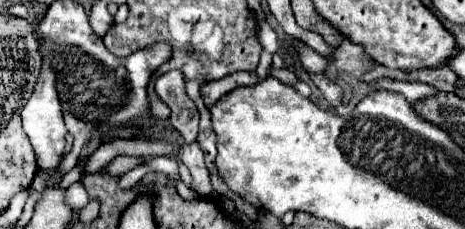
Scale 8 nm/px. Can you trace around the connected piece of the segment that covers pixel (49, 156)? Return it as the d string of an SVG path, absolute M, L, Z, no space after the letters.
M44 59L42 65L42 73L40 79L36 83L36 89L32 93L32 97L28 99L26 107L22 109L22 127L26 131L26 135L30 137L30 143L34 147L36 159L38 159L38 167L42 171L56 171L62 153L64 153L64 135L66 135L66 127L64 127L64 119L62 119L62 107L60 107L60 99L54 87L54 71L50 67L50 61Z

